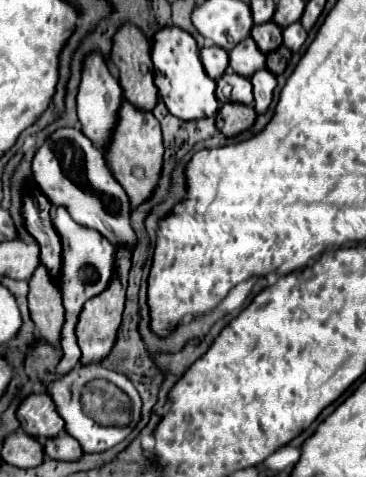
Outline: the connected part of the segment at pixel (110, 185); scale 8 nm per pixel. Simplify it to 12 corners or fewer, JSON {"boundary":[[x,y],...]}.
{"boundary":[[58,129],[32,171],[54,207],[136,247],[128,195],[80,129]]}

